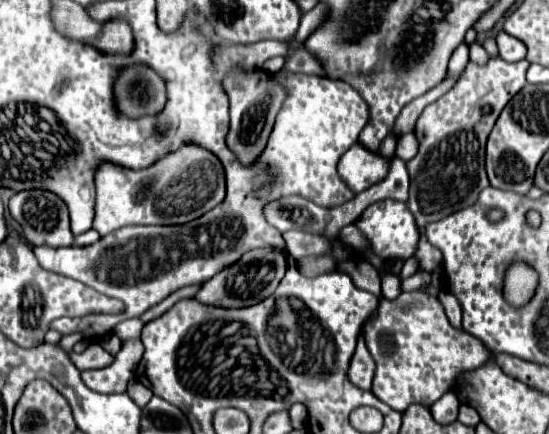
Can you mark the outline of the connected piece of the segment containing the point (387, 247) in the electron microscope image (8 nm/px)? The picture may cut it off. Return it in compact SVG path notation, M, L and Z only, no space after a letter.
M391 199L373 203L371 207L367 207L367 211L359 217L359 221L355 225L367 235L367 239L371 241L373 251L383 259L395 259L395 257L407 259L417 249L420 233L417 225L415 225L415 219L409 213L405 203L391 201Z

